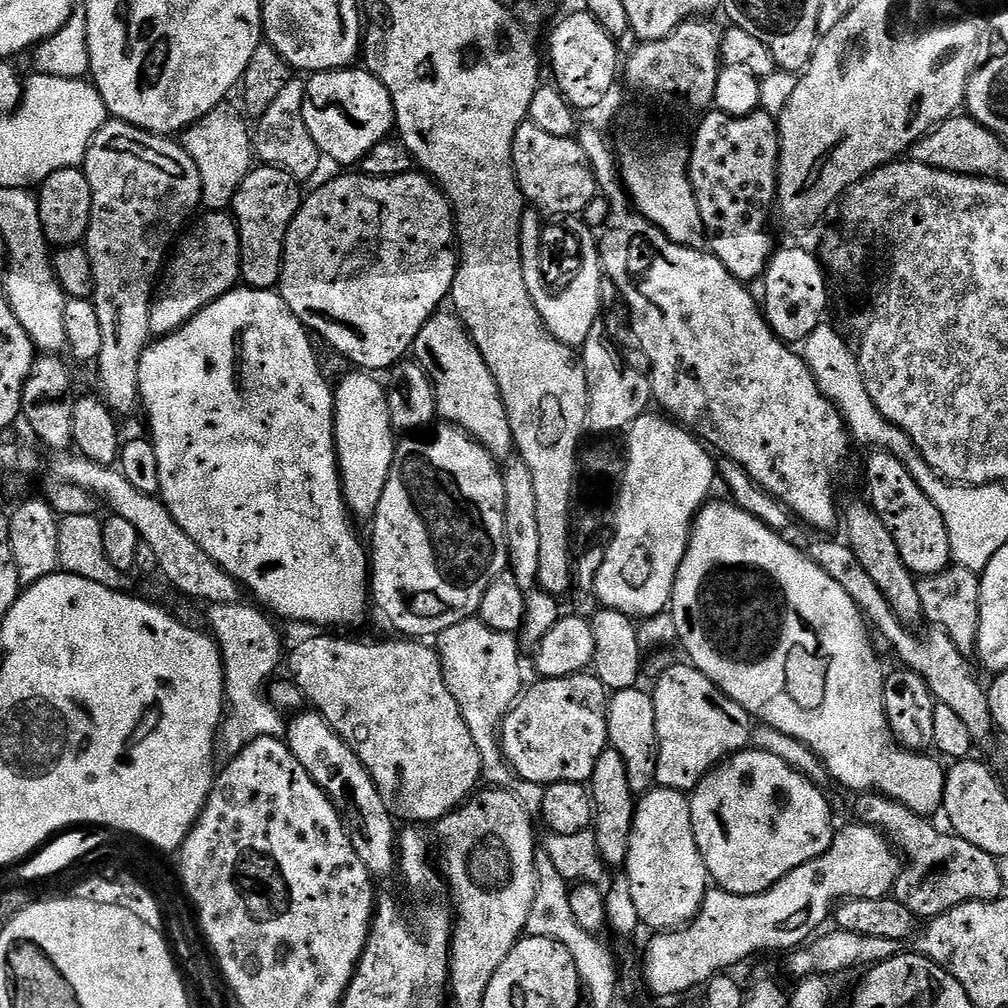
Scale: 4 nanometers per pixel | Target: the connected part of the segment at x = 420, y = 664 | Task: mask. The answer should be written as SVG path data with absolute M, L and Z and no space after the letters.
M316 634L320 636L312 636L309 640L304 640L300 645L297 646L296 649L292 652L292 657L287 657L286 660L286 668L288 664L288 668L292 673L290 673L290 679L293 683L297 684L300 687L302 694L304 695L305 701L315 711L319 712L319 714L329 723L330 727L340 736L342 742L346 744L358 756L358 758L362 762L362 766L366 768L366 770L370 774L370 778L373 779L374 786L377 787L378 794L382 794L382 802L386 802L386 810L390 815L395 818L397 821L400 820L408 820L404 822L411 822L416 826L425 826L424 824L431 825L433 822L441 820L447 812L453 812L454 809L459 808L461 804L464 803L465 800L468 799L469 796L473 795L477 791L478 785L481 783L482 777L480 775L480 755L478 754L478 746L474 746L474 738L470 738L470 726L466 726L466 718L462 718L462 710L458 710L458 702L454 702L454 694L450 694L450 690L446 686L446 678L442 674L442 666L440 665L440 654L439 651L435 647L427 648L427 643L421 642L416 638L396 638L400 640L384 640L381 644L359 644L356 640L339 640L339 635L336 634Z

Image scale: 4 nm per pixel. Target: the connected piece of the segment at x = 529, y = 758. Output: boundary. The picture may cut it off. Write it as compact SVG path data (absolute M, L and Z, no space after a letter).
M595 674L554 676L537 679L537 684L525 687L516 705L510 709L504 723L500 725L500 748L508 764L520 779L541 786L558 782L591 781L594 766L602 758L608 743L609 689L605 688Z

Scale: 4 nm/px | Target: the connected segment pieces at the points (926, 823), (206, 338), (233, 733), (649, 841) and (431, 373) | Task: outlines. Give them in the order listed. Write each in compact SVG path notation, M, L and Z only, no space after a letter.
M864 794L857 800L860 801L856 804L855 819L887 836L906 861L900 877L896 880L894 898L902 902L902 906L906 906L906 910L910 910L913 916L917 918L941 916L943 912L948 912L959 904L968 904L972 900L999 900L1005 895L1006 889L1003 886L1002 875L999 874L997 857L978 850L978 846L966 842L958 835L949 834L947 831L939 832L931 824L933 822L931 819L910 811L905 804L891 800L889 796Z
M237 286L228 292L225 296L218 297L214 302L210 302L198 314L194 314L194 318L190 318L181 326L181 328L172 332L169 336L161 336L153 339L148 347L144 349L140 365L138 366L138 386L140 387L139 403L144 404L144 408L148 411L148 428L150 439L154 445L154 454L158 454L158 478L160 479L159 497L164 501L164 505L168 508L168 513L174 518L174 522L178 522L178 526L182 526L182 530L186 530L186 534L190 534L190 538L194 538L194 542L198 542L198 546L202 546L202 550L206 550L206 554L210 554L210 558L214 558L214 562L218 562L218 566L222 566L222 570L226 570L232 575L236 581L240 583L241 589L252 591L251 599L257 605L263 606L273 617L281 616L284 620L297 620L300 624L317 624L320 630L340 630L336 628L356 628L368 616L368 604L370 608L370 552L360 541L358 533L352 529L354 525L353 517L348 510L348 503L344 501L344 485L340 483L340 466L336 462L336 401L334 399L334 388L326 377L320 373L320 364L316 361L316 352L312 349L313 337L307 328L304 327L302 321L296 317L290 310L290 306L286 306L286 302L280 297L279 291L269 290L267 288L250 288L247 286Z
M244 603L213 604L207 609L207 627L216 645L220 647L220 657L224 663L224 694L230 709L230 719L222 728L222 748L223 751L224 748L228 751L229 757L237 756L247 744L258 738L283 737L286 732L285 717L264 693L270 681L277 675L276 667L279 664L281 667L282 664L280 638L276 634L275 626L271 624L273 621L259 607Z
M656 786L637 799L632 833L628 843L626 871L628 871L626 882L630 886L630 898L634 898L634 907L638 909L638 918L645 929L656 928L652 930L662 933L683 928L700 913L700 907L710 891L710 877L698 842L694 838L690 799L685 793Z
M438 310L429 318L412 344L415 363L432 380L432 389L436 395L436 415L441 421L454 424L468 433L497 461L507 461L513 455L516 443L498 382L494 382L490 366L486 366L478 346L472 340L472 333L460 321L460 317L455 311L444 311Z

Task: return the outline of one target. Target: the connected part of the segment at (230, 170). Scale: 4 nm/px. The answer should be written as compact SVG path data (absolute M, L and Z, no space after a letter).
M229 106L210 110L198 122L194 122L179 133L178 142L194 158L198 174L202 178L200 203L208 212L228 212L238 194L238 186L254 167L254 132L249 121L239 111Z

